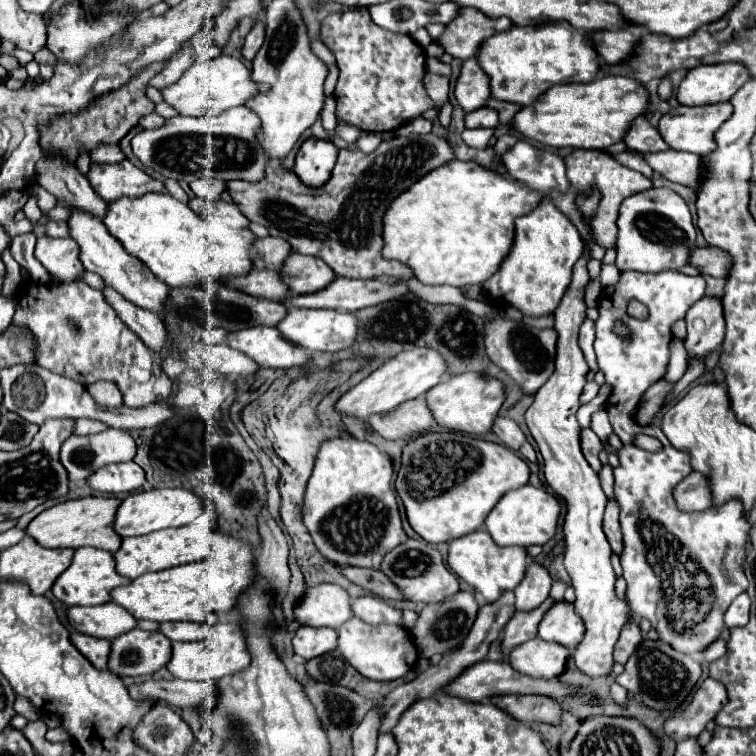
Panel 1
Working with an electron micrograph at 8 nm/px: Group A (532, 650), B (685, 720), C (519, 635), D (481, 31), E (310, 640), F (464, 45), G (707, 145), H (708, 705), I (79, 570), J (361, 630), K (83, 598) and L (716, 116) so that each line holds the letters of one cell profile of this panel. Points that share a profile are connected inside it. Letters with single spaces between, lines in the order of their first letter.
A
B H
C
D F
E
G L
I K
J

